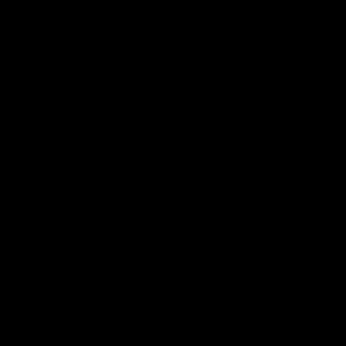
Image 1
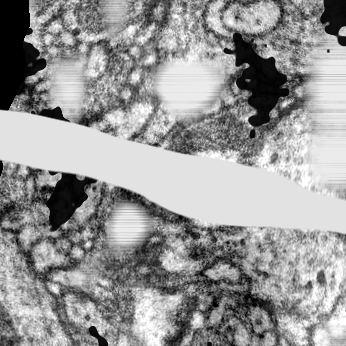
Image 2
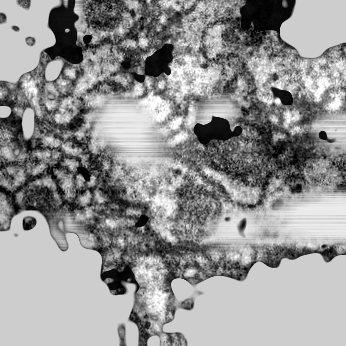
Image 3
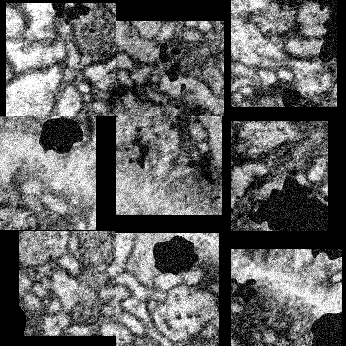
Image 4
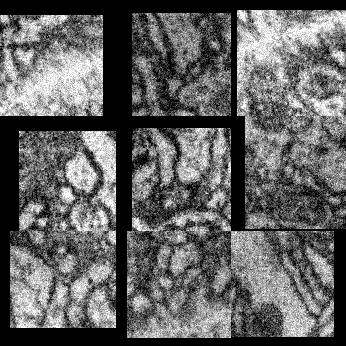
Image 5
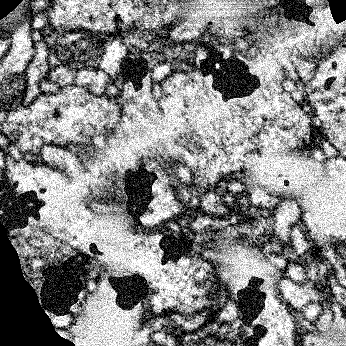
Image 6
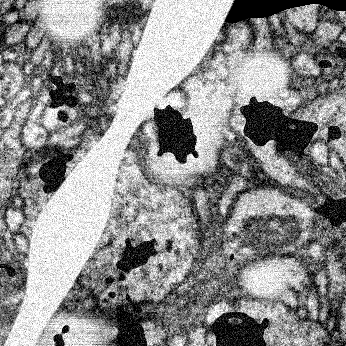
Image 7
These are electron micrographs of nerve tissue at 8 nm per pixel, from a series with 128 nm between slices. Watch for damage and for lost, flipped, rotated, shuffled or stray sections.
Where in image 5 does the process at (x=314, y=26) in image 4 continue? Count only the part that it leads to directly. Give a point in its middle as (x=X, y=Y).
(x=168, y=152)

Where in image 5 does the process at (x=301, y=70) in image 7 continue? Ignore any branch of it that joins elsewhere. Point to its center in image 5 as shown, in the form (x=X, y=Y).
(x=190, y=256)

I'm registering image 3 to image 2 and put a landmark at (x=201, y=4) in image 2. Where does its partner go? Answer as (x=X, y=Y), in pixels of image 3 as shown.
(x=196, y=30)

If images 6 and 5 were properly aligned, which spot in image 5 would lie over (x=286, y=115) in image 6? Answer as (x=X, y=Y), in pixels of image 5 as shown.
(x=24, y=72)

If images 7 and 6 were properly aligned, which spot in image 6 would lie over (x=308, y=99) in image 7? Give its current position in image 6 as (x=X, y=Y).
(x=153, y=327)

